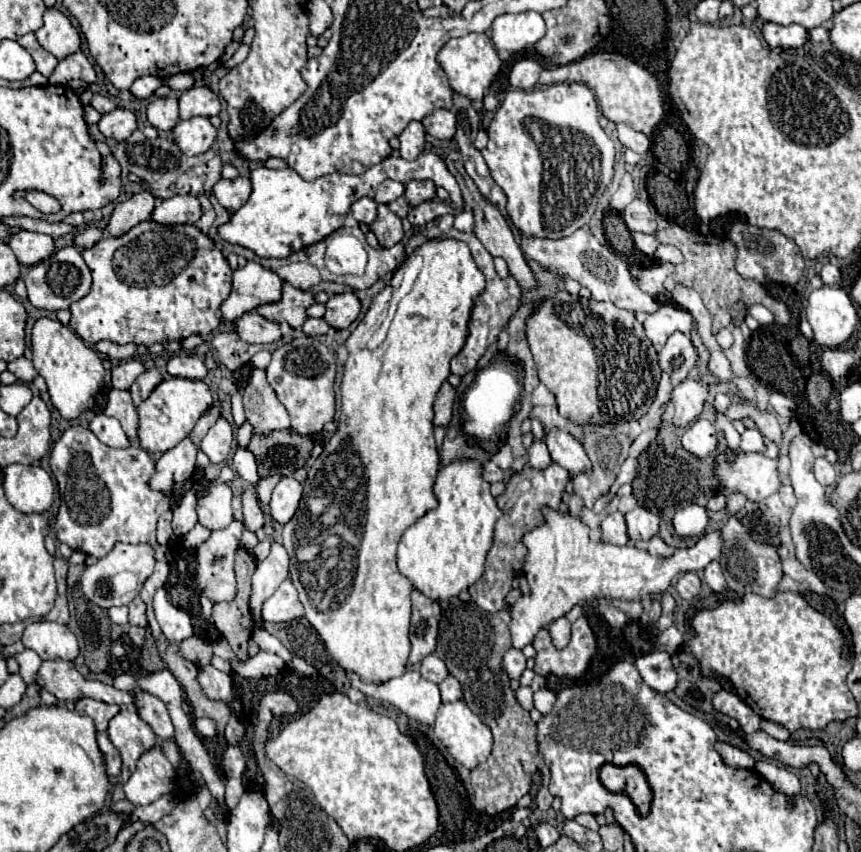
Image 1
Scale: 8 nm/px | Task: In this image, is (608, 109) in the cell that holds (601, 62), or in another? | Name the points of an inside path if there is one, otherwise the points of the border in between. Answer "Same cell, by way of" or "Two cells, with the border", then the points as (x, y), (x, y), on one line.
Same cell, by way of (607, 85)

